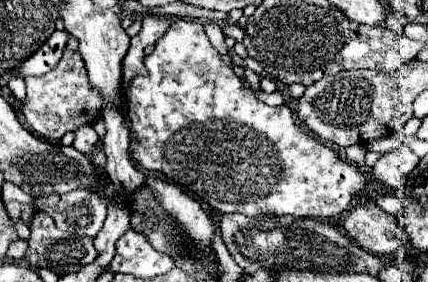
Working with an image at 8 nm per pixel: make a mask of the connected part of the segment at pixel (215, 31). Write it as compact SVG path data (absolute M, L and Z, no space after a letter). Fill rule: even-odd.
M207 21L207 23L205 23L205 31L207 31L209 41L211 41L211 43L213 43L213 45L219 49L221 61L223 61L227 67L231 67L231 59L229 59L229 55L227 55L227 45L225 45L225 35L223 35L221 27L219 27L217 23Z

